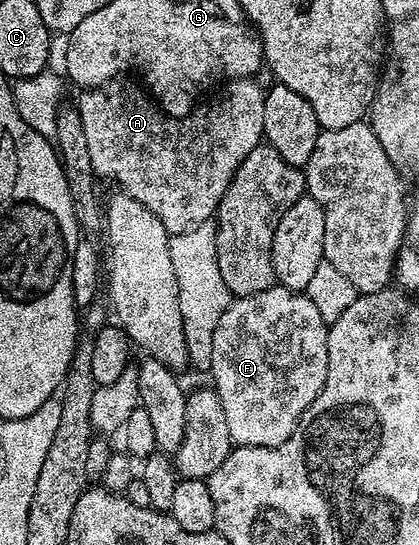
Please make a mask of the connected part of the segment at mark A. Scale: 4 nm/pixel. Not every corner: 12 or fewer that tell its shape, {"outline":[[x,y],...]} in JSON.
{"outline":[[231,78],[171,118],[141,85],[76,99],[94,173],[171,236],[217,215],[263,141]]}

